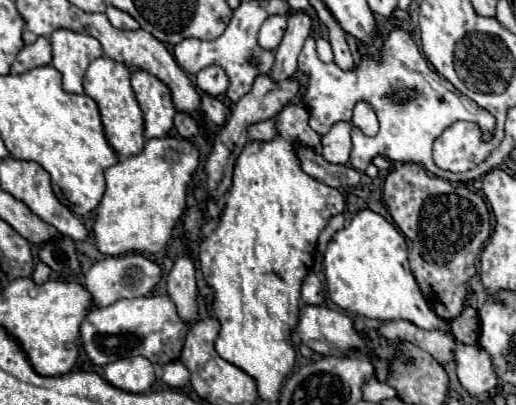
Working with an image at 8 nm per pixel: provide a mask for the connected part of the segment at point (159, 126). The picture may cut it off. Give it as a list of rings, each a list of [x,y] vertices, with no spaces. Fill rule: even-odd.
[[[137,70],[131,76],[131,88],[145,118],[145,138],[163,138],[173,128],[175,106],[171,102],[169,88],[145,70]]]

